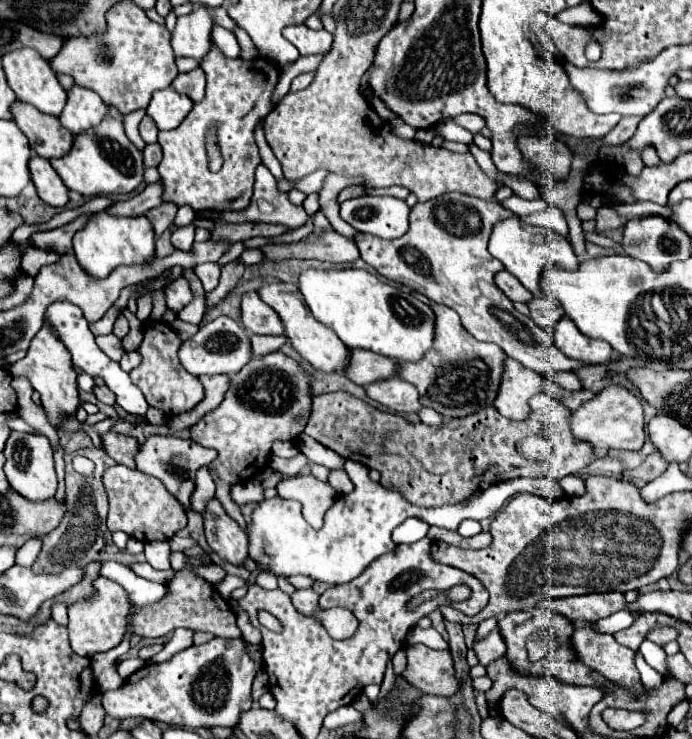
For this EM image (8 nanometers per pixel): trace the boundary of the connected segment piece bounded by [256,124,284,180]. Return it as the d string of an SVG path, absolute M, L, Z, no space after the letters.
M262 124L258 126L258 130L256 130L256 140L258 140L258 146L260 146L260 154L262 154L262 164L272 172L272 176L276 178L276 180L282 180L284 178L284 174L282 174L282 168L280 168L280 162L276 160L276 156L274 156L274 152L270 150L270 146L268 146L268 142L266 142L266 138L264 138L264 130L262 130Z

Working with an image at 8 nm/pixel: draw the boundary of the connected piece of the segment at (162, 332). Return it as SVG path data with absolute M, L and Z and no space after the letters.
M156 320L152 324L144 324L144 338L142 344L138 346L138 354L142 356L142 362L130 372L132 382L142 390L146 396L146 402L158 410L162 410L168 418L192 410L202 398L204 398L204 388L200 380L188 372L184 372L176 350L180 348L180 338L178 334L162 320Z

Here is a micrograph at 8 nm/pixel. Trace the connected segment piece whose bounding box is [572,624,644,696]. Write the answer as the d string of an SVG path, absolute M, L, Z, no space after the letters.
M588 624L574 630L572 646L578 660L600 672L604 678L630 688L636 696L644 692L640 674L634 666L634 652L618 644L612 634L600 634Z

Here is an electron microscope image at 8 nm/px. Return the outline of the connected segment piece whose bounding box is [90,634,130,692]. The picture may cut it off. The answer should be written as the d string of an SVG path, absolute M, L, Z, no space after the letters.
M126 634L124 642L108 652L100 652L100 654L94 654L90 660L92 660L92 676L94 676L94 682L98 686L100 692L108 692L108 690L114 690L118 686L122 686L122 678L118 676L116 672L116 662L120 660L120 656L124 656L126 652L130 650L130 634Z

